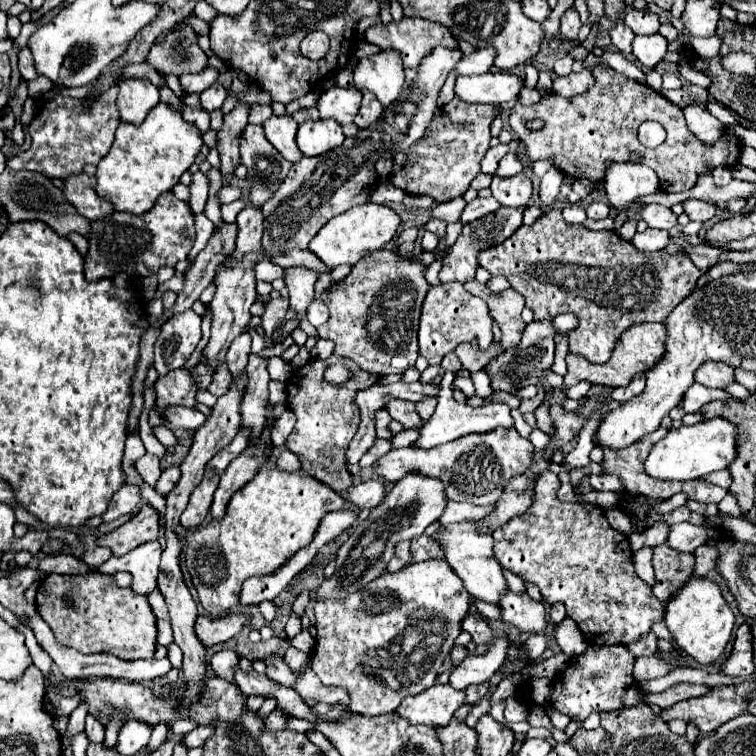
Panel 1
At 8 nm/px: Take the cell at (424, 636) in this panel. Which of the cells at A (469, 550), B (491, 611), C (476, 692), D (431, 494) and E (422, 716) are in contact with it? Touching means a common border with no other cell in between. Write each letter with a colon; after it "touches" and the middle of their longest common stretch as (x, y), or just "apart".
A: touches (458, 577)
B: touches (472, 603)
C: apart
D: touches (352, 591)
E: touches (414, 694)

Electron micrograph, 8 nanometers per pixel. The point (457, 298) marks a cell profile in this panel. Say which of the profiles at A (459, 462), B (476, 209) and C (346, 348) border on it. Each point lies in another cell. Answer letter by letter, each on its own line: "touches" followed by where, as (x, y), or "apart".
A: apart
B: apart
C: touches (419, 320)

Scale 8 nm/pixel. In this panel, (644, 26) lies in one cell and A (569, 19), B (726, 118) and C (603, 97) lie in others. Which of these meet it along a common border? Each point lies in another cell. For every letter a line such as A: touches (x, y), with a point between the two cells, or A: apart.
A: apart
B: apart
C: apart

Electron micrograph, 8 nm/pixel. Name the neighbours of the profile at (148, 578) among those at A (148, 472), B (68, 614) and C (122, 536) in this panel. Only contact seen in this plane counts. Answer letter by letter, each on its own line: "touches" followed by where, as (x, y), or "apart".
A: apart
B: touches (136, 594)
C: touches (133, 548)

